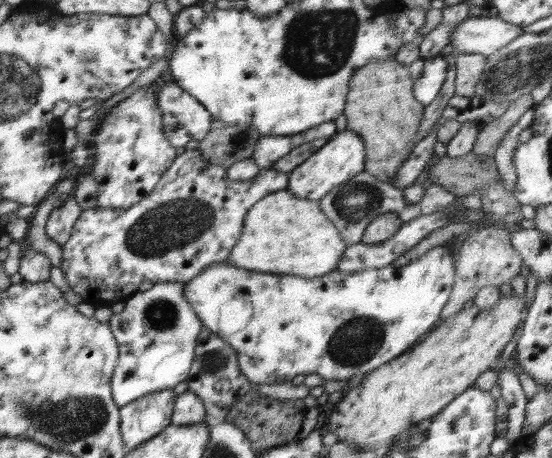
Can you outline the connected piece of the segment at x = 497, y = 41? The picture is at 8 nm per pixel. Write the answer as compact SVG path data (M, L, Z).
M468 16L452 28L451 46L457 54L481 54L488 57L523 34L522 28L498 16Z

